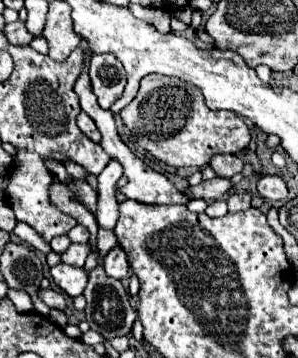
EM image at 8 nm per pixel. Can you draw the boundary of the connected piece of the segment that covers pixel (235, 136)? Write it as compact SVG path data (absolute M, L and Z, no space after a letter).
M146 75L136 97L120 111L134 141L170 167L204 167L218 153L238 153L250 143L250 129L232 111L212 111L192 85L166 77Z

